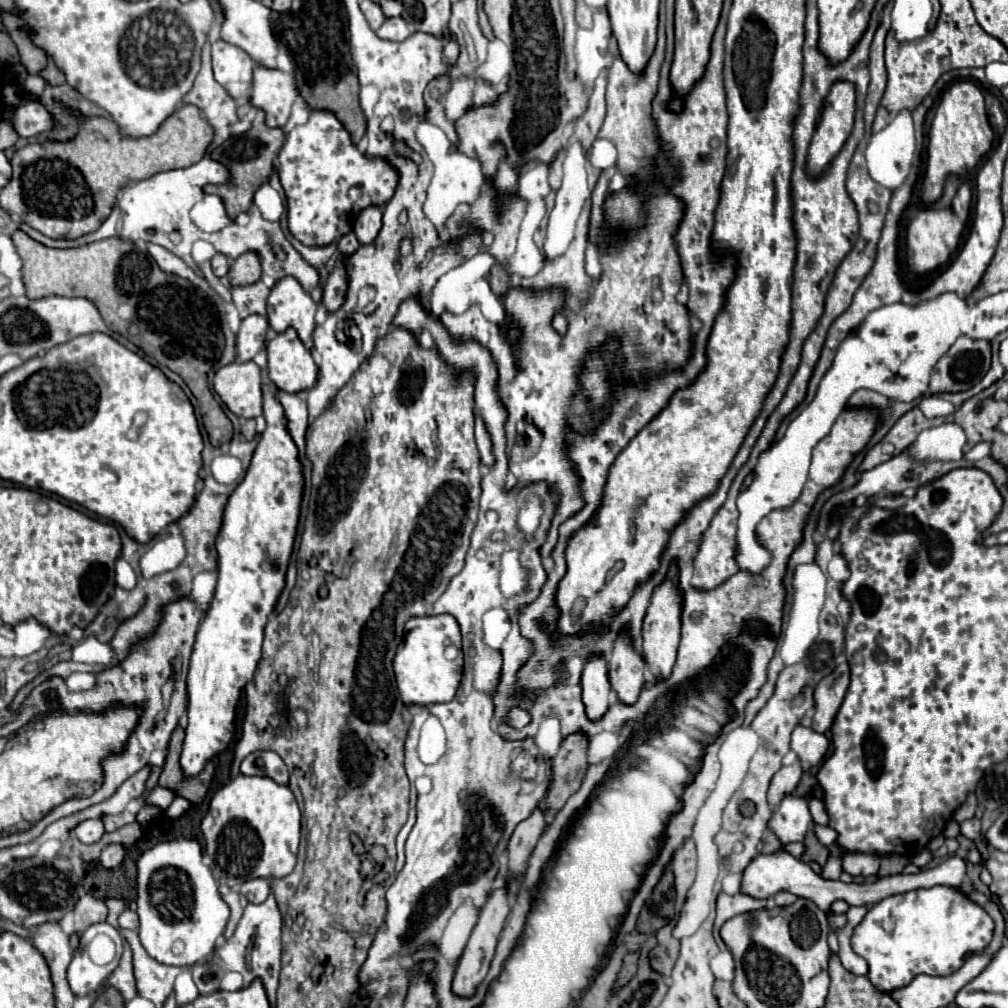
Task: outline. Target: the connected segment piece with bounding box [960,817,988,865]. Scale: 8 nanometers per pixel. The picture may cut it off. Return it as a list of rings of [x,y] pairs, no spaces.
[[[972,817],[972,819],[968,819],[968,821],[964,821],[964,823],[960,825],[960,831],[962,831],[962,835],[964,835],[966,839],[970,839],[970,841],[976,845],[976,849],[978,849],[980,855],[982,855],[982,863],[986,865],[988,847],[986,847],[986,841],[984,841],[982,833],[980,833],[980,821],[978,821],[976,817]]]

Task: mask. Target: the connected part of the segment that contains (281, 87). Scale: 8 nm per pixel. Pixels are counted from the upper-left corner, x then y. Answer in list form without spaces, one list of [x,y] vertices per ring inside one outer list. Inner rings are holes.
[[[254,67],[254,85],[250,101],[266,113],[268,127],[284,127],[290,117],[290,107],[298,97],[294,77],[280,69]]]

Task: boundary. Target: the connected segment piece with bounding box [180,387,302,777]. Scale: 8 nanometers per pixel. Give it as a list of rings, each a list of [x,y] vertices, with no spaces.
[[[262,387],[262,391],[264,391],[264,417],[266,417],[268,427],[258,441],[258,447],[254,451],[246,477],[234,489],[226,505],[222,531],[216,539],[218,585],[216,585],[214,601],[198,627],[196,643],[194,643],[194,651],[190,659],[188,727],[186,727],[186,739],[184,739],[184,749],[180,757],[182,771],[186,771],[188,777],[196,777],[204,769],[206,761],[222,753],[234,737],[234,709],[240,699],[242,687],[254,677],[256,665],[260,661],[264,625],[284,587],[286,565],[292,553],[296,525],[298,525],[298,511],[300,511],[300,501],[302,501],[302,473],[300,473],[298,449],[286,431],[284,409],[276,401],[274,387]]]

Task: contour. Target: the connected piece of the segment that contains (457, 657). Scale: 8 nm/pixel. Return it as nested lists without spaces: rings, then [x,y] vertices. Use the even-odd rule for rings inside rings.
[[[450,615],[412,617],[406,623],[404,641],[394,657],[394,675],[404,705],[430,705],[454,699],[464,663],[460,639],[460,627]],[[450,647],[454,647],[456,651],[452,657],[448,657]]]

